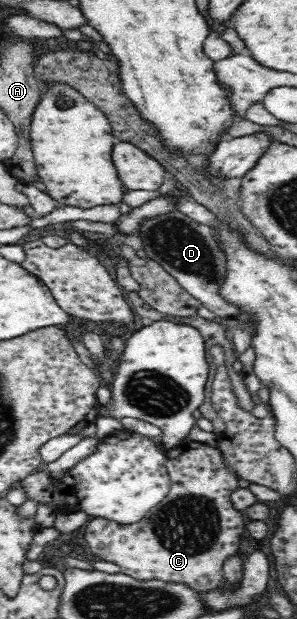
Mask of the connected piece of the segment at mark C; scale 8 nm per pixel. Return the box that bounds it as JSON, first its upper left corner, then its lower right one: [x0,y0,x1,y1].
[85,439,247,592]

